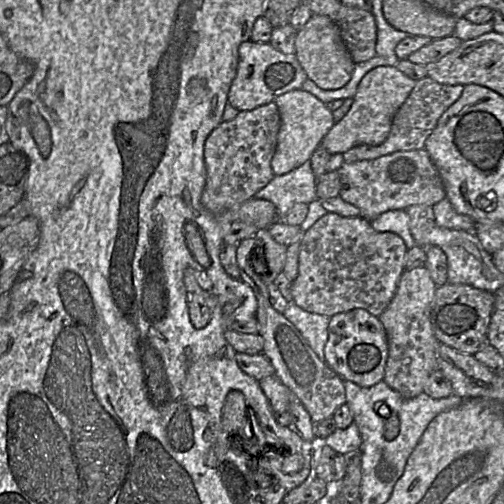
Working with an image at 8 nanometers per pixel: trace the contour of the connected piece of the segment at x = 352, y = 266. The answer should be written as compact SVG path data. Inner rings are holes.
M328 212L304 231L299 241L298 275L291 284L292 301L302 309L326 316L364 309L380 316L392 300L399 279L405 270L408 248L404 240L393 232L377 232L361 216L343 217Z

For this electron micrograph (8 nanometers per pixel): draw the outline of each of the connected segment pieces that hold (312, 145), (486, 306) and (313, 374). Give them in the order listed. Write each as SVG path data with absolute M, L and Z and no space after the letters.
M301 89L276 97L274 103L278 108L281 126L271 168L275 175L283 175L310 160L311 155L320 146L323 137L335 122L332 111L322 101Z
M466 284L438 286L431 304L430 319L437 340L459 352L474 355L488 342L488 329L495 302L493 292Z
M242 269L239 279L249 285L257 300L255 318L258 334L263 338L264 354L274 368L274 375L287 386L308 411L313 423L333 416L335 410L346 403L344 380L336 374L325 360L319 359L298 329L276 311L269 302L268 284L253 279Z

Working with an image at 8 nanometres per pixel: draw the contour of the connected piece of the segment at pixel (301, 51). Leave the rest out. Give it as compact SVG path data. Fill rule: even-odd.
M313 15L300 29L295 38L295 57L311 80L323 90L337 90L351 79L355 63L353 62L338 26L327 16Z

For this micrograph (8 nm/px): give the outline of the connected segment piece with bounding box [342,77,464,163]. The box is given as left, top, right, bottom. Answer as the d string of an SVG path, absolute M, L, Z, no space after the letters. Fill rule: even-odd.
M429 77L416 81L415 87L408 98L393 117L387 139L377 146L358 145L349 149L342 154L344 161L352 163L362 160L373 160L398 151L423 149L426 139L437 126L440 117L460 98L463 89L464 86L462 85L439 84Z

